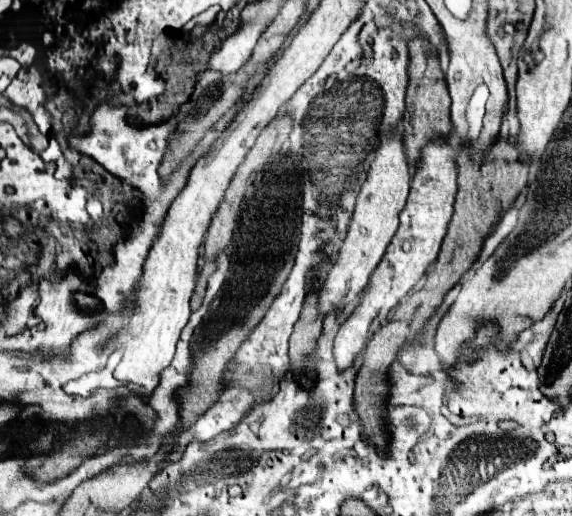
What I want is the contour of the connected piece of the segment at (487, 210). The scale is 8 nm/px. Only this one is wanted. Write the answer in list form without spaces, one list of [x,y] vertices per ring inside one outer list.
[[[503,135],[497,137],[497,145],[489,149],[489,153],[469,153],[461,149],[457,165],[459,165],[459,193],[455,199],[455,213],[449,223],[449,231],[443,239],[437,263],[427,273],[423,287],[419,291],[413,291],[409,297],[405,297],[405,301],[401,301],[401,305],[397,305],[397,309],[389,315],[389,321],[385,321],[385,325],[381,325],[381,329],[373,335],[373,341],[369,341],[369,345],[365,347],[361,367],[357,371],[355,407],[365,427],[367,439],[375,445],[383,445],[383,441],[387,439],[385,433],[381,431],[383,429],[381,405],[385,399],[385,389],[387,389],[385,373],[389,365],[395,361],[397,351],[403,347],[403,343],[413,339],[421,331],[425,319],[435,311],[437,305],[441,305],[447,291],[451,291],[459,283],[463,273],[467,273],[473,267],[481,251],[483,237],[495,229],[495,225],[501,221],[505,211],[523,191],[531,167],[531,163],[525,161],[525,157],[517,153],[515,145],[509,143]]]

